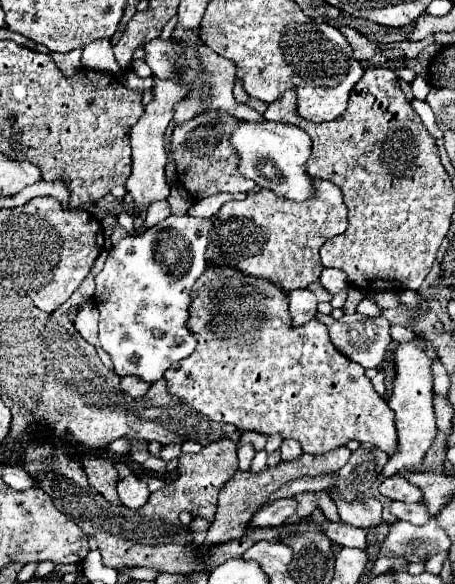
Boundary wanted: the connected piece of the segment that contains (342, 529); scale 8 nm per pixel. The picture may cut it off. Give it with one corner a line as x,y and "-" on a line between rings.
319,507
311,514
312,519
324,527
325,534
333,542
343,547
366,549
366,531
345,524
329,522
323,515

